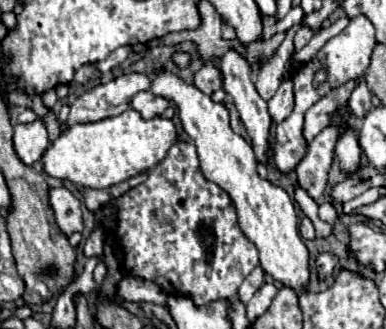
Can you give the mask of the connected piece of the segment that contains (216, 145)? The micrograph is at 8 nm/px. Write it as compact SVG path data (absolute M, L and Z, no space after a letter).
M169 69L155 71L151 79L151 93L171 101L177 107L181 125L197 147L203 175L225 189L233 199L243 233L259 249L259 265L263 267L263 271L301 293L309 281L309 253L299 235L293 203L281 187L271 185L267 179L261 179L257 175L253 149L243 137L231 131L229 111L225 109L225 105L211 101L209 95L201 93L195 85L187 85L179 75Z

